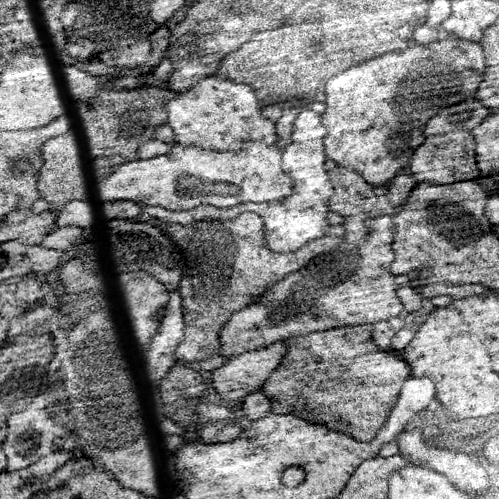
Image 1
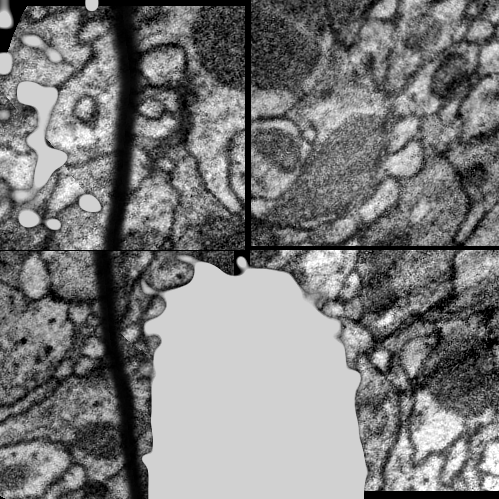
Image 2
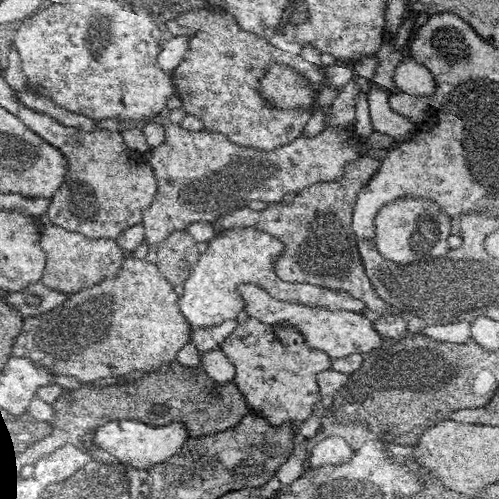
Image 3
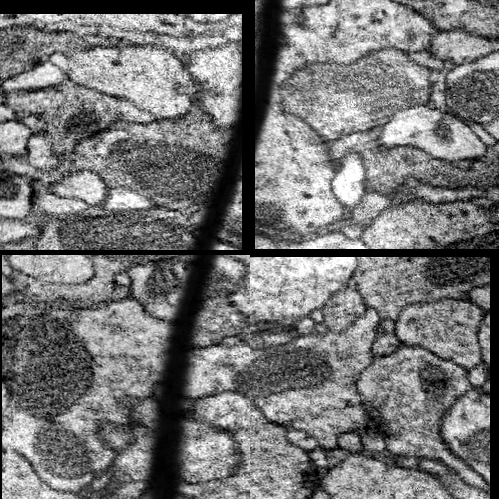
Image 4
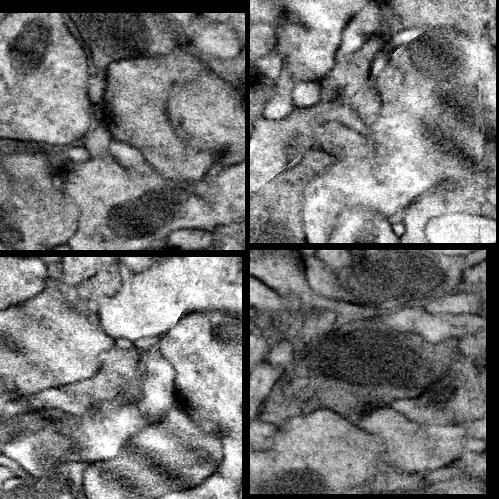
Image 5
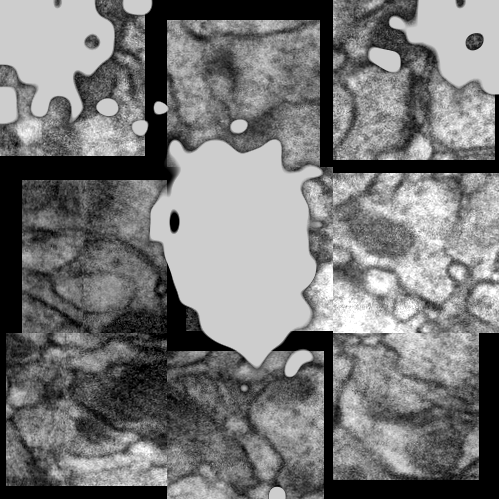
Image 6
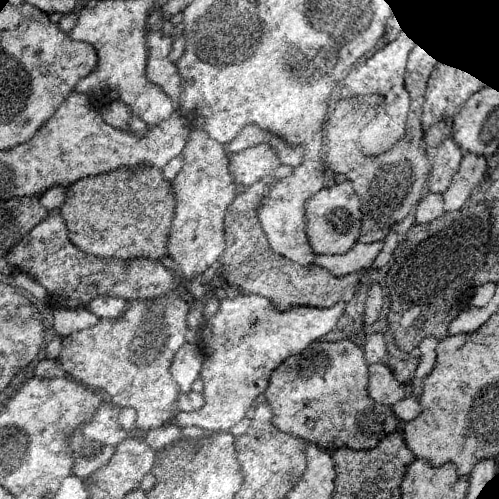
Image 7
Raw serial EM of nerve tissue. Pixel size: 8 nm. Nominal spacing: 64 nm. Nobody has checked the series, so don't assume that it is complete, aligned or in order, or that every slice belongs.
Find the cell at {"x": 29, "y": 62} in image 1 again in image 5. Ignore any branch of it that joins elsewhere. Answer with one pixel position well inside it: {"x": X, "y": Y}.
{"x": 408, "y": 448}

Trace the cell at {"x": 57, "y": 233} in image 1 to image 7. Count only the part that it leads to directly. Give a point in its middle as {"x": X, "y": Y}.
{"x": 446, "y": 165}

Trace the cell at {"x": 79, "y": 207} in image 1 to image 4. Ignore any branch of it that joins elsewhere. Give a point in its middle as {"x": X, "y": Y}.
{"x": 85, "y": 185}

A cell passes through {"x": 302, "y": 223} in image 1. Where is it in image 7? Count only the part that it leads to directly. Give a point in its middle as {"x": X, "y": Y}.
{"x": 245, "y": 342}

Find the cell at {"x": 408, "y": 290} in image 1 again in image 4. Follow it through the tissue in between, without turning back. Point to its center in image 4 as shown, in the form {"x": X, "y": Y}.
{"x": 349, "y": 440}

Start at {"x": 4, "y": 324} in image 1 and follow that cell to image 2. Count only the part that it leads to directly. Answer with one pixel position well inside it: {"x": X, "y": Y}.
{"x": 428, "y": 24}

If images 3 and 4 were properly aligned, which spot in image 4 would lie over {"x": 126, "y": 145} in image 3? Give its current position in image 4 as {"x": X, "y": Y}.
{"x": 382, "y": 435}

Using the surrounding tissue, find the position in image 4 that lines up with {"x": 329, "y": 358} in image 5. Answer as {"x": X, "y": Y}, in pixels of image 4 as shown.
{"x": 205, "y": 175}

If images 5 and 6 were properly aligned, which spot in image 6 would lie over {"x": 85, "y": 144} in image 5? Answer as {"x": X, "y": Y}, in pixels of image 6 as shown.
{"x": 432, "y": 149}

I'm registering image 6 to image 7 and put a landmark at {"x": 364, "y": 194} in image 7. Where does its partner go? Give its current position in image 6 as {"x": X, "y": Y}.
{"x": 157, "y": 318}

